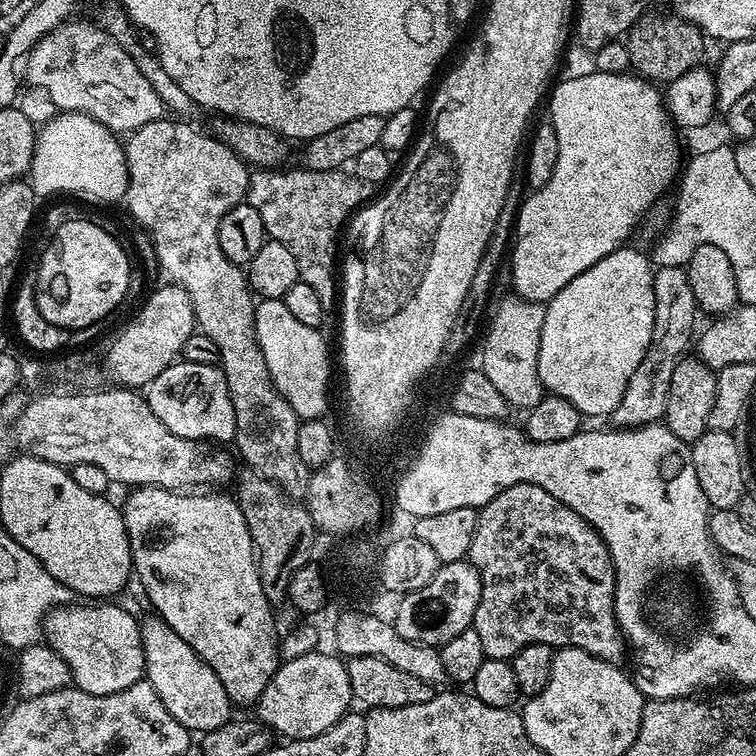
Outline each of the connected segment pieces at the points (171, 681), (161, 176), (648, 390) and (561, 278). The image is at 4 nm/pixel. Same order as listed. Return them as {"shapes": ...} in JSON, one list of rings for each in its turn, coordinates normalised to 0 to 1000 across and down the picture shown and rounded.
{"shapes":[[[[208,815],[187,824],[192,898],[205,910],[220,939],[250,968],[269,971],[303,956],[310,947],[307,925],[275,877],[220,821]]],[[[213,156],[193,161],[193,167],[168,181],[169,188],[167,185],[163,194],[169,222],[169,280],[193,306],[201,307],[201,328],[206,332],[213,357],[222,364],[218,366],[226,374],[249,385],[263,438],[270,438],[291,464],[288,485],[296,493],[299,511],[304,516],[304,532],[310,537],[312,554],[310,587],[317,591],[323,602],[321,612],[347,632],[369,640],[386,661],[401,663],[407,653],[410,622],[394,602],[398,552],[393,550],[384,532],[368,521],[357,500],[357,489],[352,489],[352,474],[339,451],[340,398],[329,382],[324,356],[304,347],[304,341],[294,336],[294,325],[288,320],[288,299],[294,288],[327,261],[331,222],[312,202],[292,190],[284,179],[269,180],[254,168],[253,163],[242,159]]],[[[873,352],[862,361],[862,377],[865,378],[865,437],[860,442],[860,458],[854,463],[854,468],[849,474],[849,479],[844,479],[844,484],[839,489],[839,495],[833,495],[833,505],[828,511],[828,521],[823,521],[823,532],[817,532],[817,537],[810,544],[807,556],[816,566],[845,566],[848,561],[866,561],[877,557],[878,544],[881,542],[881,526],[884,525],[884,517],[886,516],[886,500],[892,500],[892,484],[906,472],[909,466],[905,466],[917,454],[918,442],[915,438],[921,434],[921,418],[923,419],[923,409],[921,406],[921,396],[918,394],[918,384],[913,384],[913,368],[910,366],[909,353],[899,352]]],[[[779,93],[774,101],[757,101],[753,106],[743,107],[735,118],[733,116],[729,118],[728,131],[724,134],[724,138],[726,136],[725,143],[730,147],[728,163],[738,177],[738,216],[733,218],[733,230],[728,230],[728,241],[722,241],[722,246],[708,250],[702,257],[698,257],[704,259],[694,262],[693,271],[688,275],[688,287],[683,291],[683,307],[680,302],[680,321],[675,328],[675,344],[677,339],[677,376],[683,380],[681,390],[689,397],[706,397],[710,399],[730,397],[733,389],[738,389],[738,384],[743,384],[743,378],[749,378],[759,368],[765,368],[765,362],[770,362],[780,352],[786,352],[786,347],[802,341],[817,328],[827,327],[829,317],[825,316],[835,310],[836,300],[851,288],[852,279],[888,243],[888,249],[890,247],[892,239],[902,222],[899,190],[894,187],[896,171],[885,155],[884,146],[880,142],[880,128],[876,126],[874,118],[862,107],[831,95],[807,98],[806,95]]]]}

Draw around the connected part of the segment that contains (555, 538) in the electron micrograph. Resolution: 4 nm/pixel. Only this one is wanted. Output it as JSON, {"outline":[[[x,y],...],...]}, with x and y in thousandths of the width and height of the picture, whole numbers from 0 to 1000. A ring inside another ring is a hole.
{"outline":[[[681,640],[673,646],[664,646],[648,664],[639,667],[630,685],[627,717],[622,717],[618,739],[632,754],[638,770],[638,786],[632,791],[632,807],[627,807],[623,831],[638,848],[638,860],[644,872],[676,874],[677,868],[685,865],[685,860],[690,860],[690,854],[702,852],[721,852],[733,860],[742,857],[775,860],[792,873],[820,876],[824,868],[827,872],[828,848],[820,833],[820,825],[815,820],[815,750],[810,747],[804,724],[799,720],[796,710],[763,677],[754,675],[754,669],[738,664],[738,659],[733,659],[733,653],[722,653],[722,648],[717,648],[717,643]]]}

